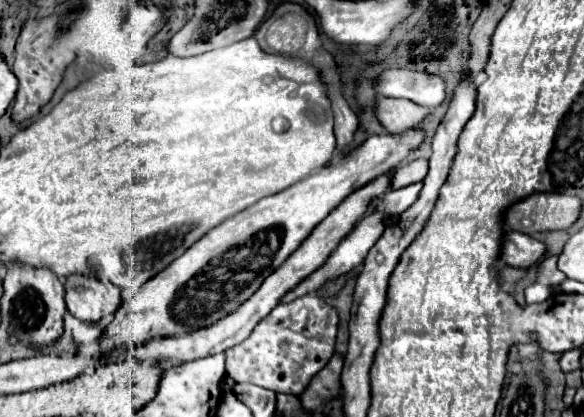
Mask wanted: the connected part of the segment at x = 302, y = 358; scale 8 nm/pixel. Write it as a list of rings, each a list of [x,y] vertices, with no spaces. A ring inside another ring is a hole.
[[[306,294],[292,302],[280,302],[264,320],[256,324],[252,334],[234,348],[224,352],[226,356],[226,372],[236,382],[250,382],[274,392],[288,392],[288,394],[302,394],[302,390],[310,384],[310,380],[328,364],[334,354],[334,340],[338,328],[338,312],[328,306],[316,294]]]

